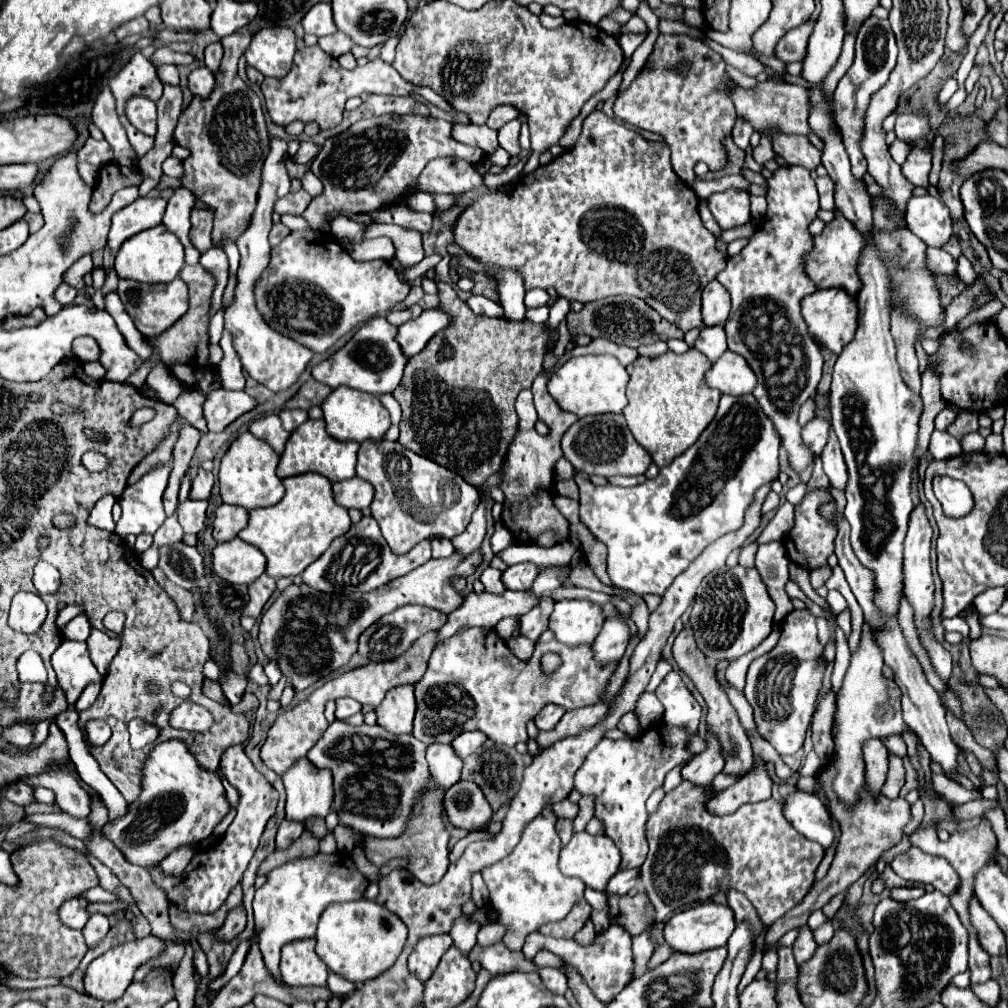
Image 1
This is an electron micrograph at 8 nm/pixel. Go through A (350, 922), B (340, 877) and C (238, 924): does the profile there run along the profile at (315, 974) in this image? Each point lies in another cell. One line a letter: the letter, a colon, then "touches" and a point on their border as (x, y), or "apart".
A: touches (318, 955)
B: touches (279, 955)
C: apart

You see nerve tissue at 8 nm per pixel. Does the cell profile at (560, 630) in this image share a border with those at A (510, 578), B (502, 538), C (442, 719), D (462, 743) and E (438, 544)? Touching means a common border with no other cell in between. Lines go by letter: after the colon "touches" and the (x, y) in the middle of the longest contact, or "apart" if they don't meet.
A: apart
B: apart
C: touches (572, 644)
D: apart
E: apart

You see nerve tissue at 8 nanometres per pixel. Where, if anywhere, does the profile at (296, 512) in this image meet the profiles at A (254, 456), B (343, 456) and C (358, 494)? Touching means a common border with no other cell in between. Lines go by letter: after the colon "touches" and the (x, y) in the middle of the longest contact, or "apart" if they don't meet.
A: touches (275, 503)
B: touches (310, 471)
C: touches (334, 498)

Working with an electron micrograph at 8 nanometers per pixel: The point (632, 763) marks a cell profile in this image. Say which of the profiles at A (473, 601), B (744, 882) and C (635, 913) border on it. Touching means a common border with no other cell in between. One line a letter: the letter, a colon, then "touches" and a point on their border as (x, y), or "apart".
A: apart
B: touches (647, 841)
C: apart

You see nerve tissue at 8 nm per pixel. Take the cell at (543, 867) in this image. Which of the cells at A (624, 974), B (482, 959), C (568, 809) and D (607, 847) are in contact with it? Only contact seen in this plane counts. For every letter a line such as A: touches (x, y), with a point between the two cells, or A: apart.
A: touches (525, 938)
B: touches (508, 947)
C: touches (553, 812)
D: touches (567, 875)

